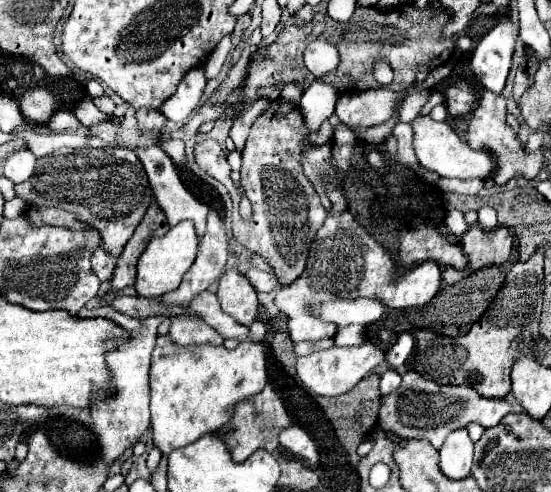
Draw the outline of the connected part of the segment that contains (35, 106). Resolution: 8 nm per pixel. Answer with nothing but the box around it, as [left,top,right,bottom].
[20,89,58,123]

